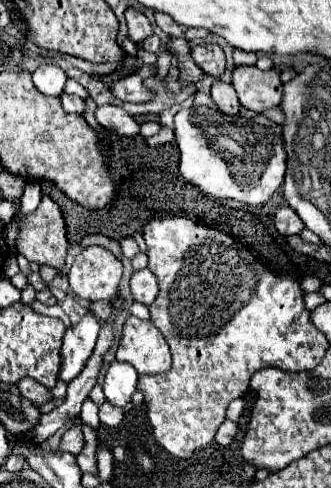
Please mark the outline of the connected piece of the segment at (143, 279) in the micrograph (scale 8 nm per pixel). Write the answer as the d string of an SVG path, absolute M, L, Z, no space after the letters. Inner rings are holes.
M148 269L136 271L136 273L132 275L130 287L132 287L134 299L140 301L140 303L144 303L146 307L150 307L150 305L156 301L158 281L156 281L156 277L152 275L152 271L148 271Z

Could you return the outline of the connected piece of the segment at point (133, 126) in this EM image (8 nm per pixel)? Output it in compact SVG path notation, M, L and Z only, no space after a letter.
M102 105L96 109L96 121L108 129L114 131L118 135L124 137L134 137L140 131L140 125L122 109L116 105Z

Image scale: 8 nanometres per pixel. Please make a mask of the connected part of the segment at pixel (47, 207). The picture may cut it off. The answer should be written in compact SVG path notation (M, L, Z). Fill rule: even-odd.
M42 197L38 209L24 219L22 233L18 237L18 253L30 263L48 265L64 275L64 261L68 255L66 223L60 207L50 199Z

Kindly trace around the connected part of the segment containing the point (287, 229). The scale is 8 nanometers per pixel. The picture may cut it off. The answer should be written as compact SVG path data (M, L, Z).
M280 207L274 215L274 225L278 229L278 233L282 235L294 235L294 233L300 233L304 229L304 223L302 219L296 215L294 209L290 207Z

